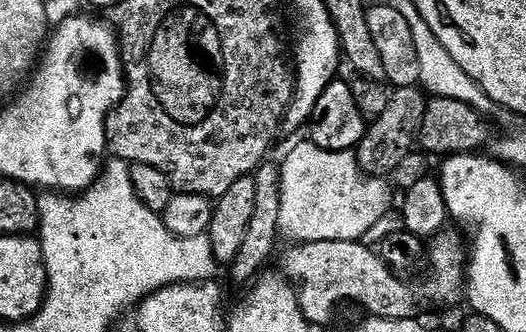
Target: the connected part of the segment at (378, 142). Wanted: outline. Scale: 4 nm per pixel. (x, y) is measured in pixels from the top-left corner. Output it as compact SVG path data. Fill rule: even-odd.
M418 86L394 88L390 97L389 105L385 105L385 113L370 122L357 148L359 168L365 175L372 177L394 176L397 165L401 165L401 161L405 161L405 157L412 154L414 147L411 146L414 143L416 146L427 112L428 96Z

